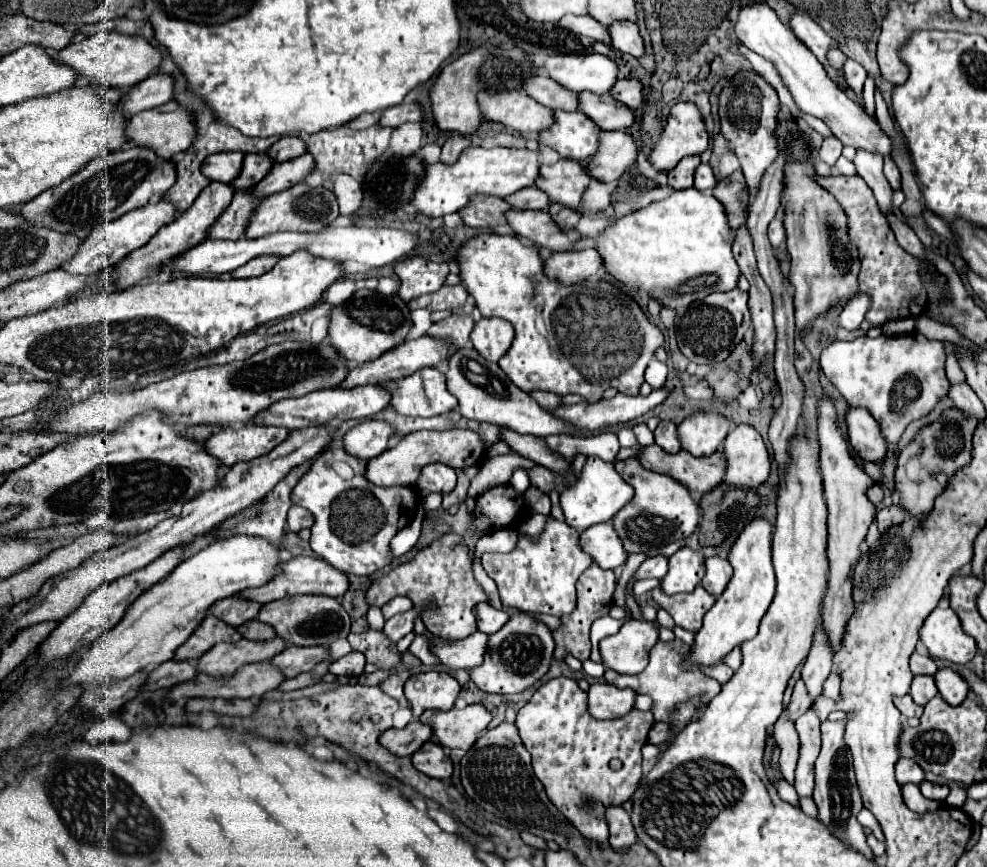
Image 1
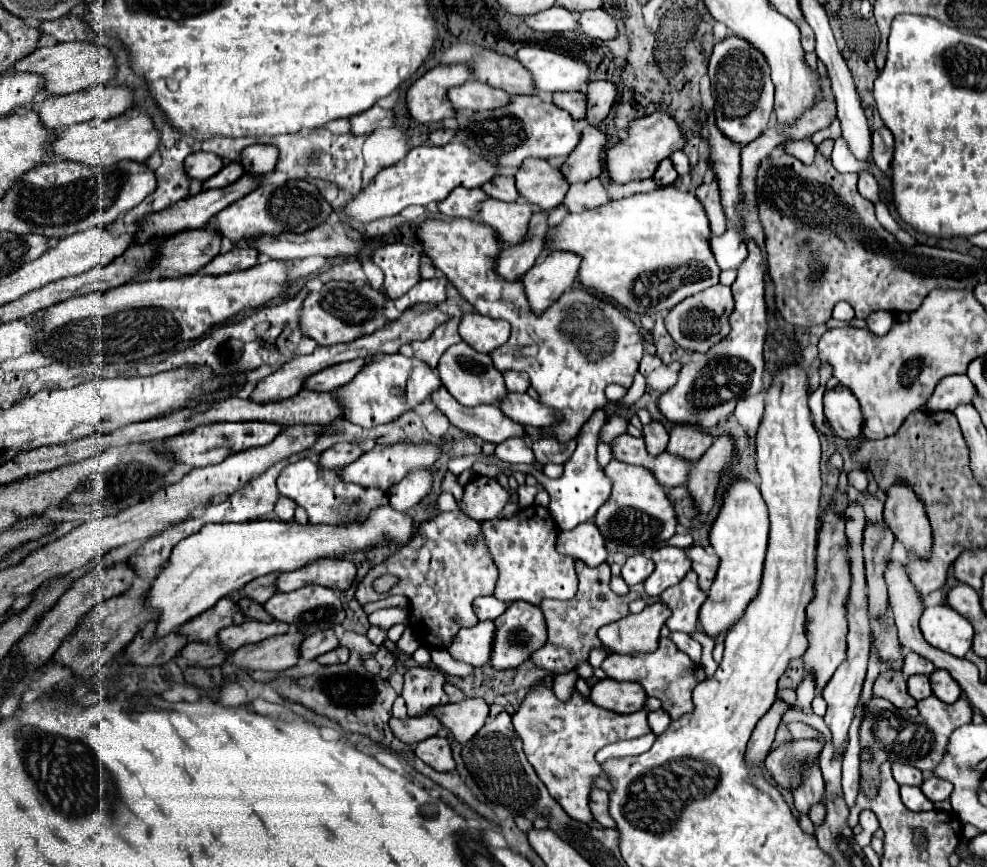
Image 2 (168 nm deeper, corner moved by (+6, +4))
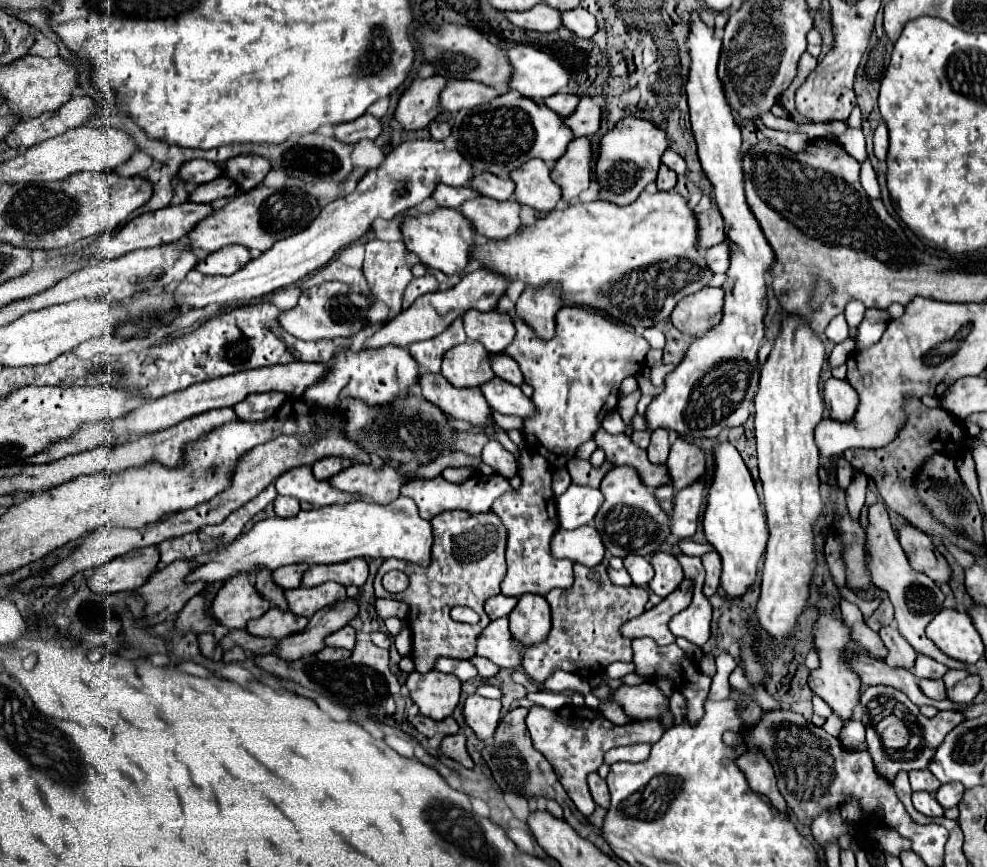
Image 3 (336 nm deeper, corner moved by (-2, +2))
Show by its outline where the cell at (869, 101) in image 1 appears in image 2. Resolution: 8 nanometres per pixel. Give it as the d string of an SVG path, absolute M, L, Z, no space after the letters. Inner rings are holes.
M880 127L872 133L872 157L876 167L882 173L890 175L892 157L894 157L894 135L886 127Z

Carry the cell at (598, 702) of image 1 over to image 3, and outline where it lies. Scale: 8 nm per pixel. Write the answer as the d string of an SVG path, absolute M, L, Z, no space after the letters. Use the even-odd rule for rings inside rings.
M646 681L636 687L622 685L612 695L616 701L620 701L626 715L630 715L632 719L640 719L640 721L660 719L670 709L668 697L652 681Z

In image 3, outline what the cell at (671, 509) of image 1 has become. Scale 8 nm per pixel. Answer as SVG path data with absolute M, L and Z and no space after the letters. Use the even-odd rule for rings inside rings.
M612 467L600 485L600 491L604 495L604 503L600 505L594 527L602 537L604 547L616 555L616 557L628 557L628 555L642 555L648 557L654 553L670 535L670 519L656 503L656 497L644 483L640 483L640 477L632 467Z

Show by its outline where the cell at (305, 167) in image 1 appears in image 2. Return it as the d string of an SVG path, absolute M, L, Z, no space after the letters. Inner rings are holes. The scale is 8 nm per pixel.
M244 175L240 177L240 181L228 185L228 187L222 187L222 189L210 189L210 191L200 191L198 195L194 197L188 197L176 205L172 205L172 209L166 209L164 213L152 213L152 217L144 217L138 225L140 225L140 231L136 233L136 243L144 243L144 241L150 241L150 239L156 239L156 237L168 237L168 235L174 235L174 233L180 233L184 229L192 229L192 227L200 227L200 225L206 225L216 213L220 213L224 207L232 205L234 201L246 197L250 191L254 191L256 187L260 185L260 177L258 175Z

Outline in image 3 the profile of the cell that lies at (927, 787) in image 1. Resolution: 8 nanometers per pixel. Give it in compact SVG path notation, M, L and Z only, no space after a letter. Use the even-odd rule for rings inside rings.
M948 783L948 785L942 785L936 793L936 799L938 803L944 807L944 809L950 809L950 807L956 807L960 801L962 801L962 795L964 795L964 785L962 783Z

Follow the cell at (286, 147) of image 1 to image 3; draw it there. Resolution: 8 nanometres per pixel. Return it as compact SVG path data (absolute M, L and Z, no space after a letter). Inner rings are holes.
M260 155L232 157L224 165L224 175L230 177L240 191L254 189L258 183L262 183L268 171L270 171L270 163Z

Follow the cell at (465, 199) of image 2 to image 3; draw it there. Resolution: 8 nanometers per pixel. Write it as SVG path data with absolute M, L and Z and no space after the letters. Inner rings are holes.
M436 185L432 199L440 205L440 207L450 207L450 209L460 209L460 205L468 199L478 197L476 191L472 191L470 187L450 187L450 185Z

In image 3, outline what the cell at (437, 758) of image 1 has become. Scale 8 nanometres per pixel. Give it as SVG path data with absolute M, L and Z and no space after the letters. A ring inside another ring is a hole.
M462 733L444 737L444 741L442 741L442 745L440 745L440 753L452 757L454 761L462 763L462 765L468 767L468 769L474 767L474 761L472 761L472 757L470 757L468 751L466 751L466 737L464 737Z

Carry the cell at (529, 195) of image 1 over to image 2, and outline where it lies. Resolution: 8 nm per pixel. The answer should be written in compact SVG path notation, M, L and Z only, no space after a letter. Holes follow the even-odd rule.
M496 177L496 181L490 181L488 185L484 185L484 191L488 193L488 197L492 199L500 199L500 201L516 201L520 197L514 177Z

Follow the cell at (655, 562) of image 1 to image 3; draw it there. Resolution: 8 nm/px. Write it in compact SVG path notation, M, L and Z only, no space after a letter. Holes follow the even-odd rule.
M628 555L624 557L624 567L626 571L630 573L632 577L632 583L634 585L648 585L648 581L652 579L654 571L652 571L652 565L646 557L638 557L638 555Z

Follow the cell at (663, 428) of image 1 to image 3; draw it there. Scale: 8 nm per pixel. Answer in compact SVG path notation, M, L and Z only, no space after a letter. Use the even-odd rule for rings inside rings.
M656 429L652 433L652 441L648 445L648 459L652 463L660 463L664 465L670 453L670 441L668 441L668 431L664 429Z

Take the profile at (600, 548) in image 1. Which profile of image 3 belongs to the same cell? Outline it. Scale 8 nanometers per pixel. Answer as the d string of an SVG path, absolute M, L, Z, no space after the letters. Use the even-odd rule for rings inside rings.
M584 525L572 531L560 527L552 537L550 551L556 559L570 559L586 567L594 567L604 559L602 539L592 525Z

